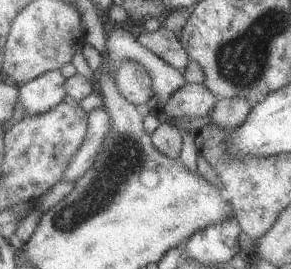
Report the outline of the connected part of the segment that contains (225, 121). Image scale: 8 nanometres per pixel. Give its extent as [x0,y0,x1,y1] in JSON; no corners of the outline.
[211,98,254,128]

